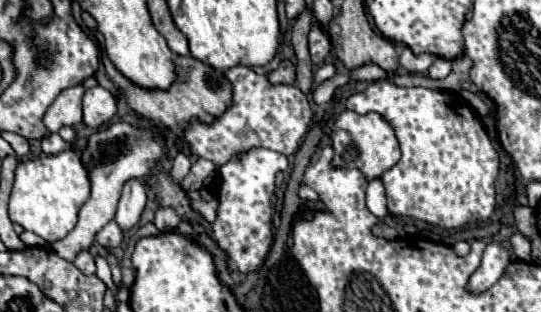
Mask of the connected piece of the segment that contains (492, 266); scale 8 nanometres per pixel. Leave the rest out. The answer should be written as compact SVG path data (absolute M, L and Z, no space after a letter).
M507 241L503 243L489 243L483 251L481 265L479 269L469 277L467 289L469 293L485 293L487 289L491 289L499 277L503 275L503 269L509 265L511 257L511 247Z

